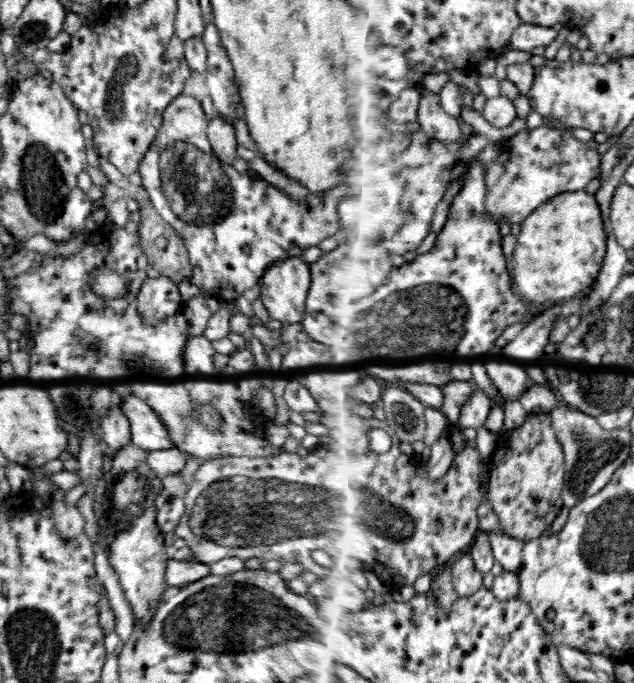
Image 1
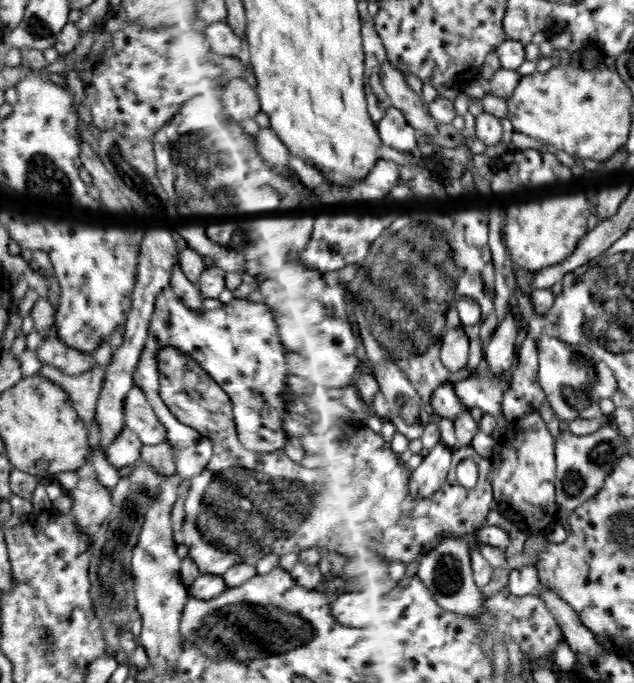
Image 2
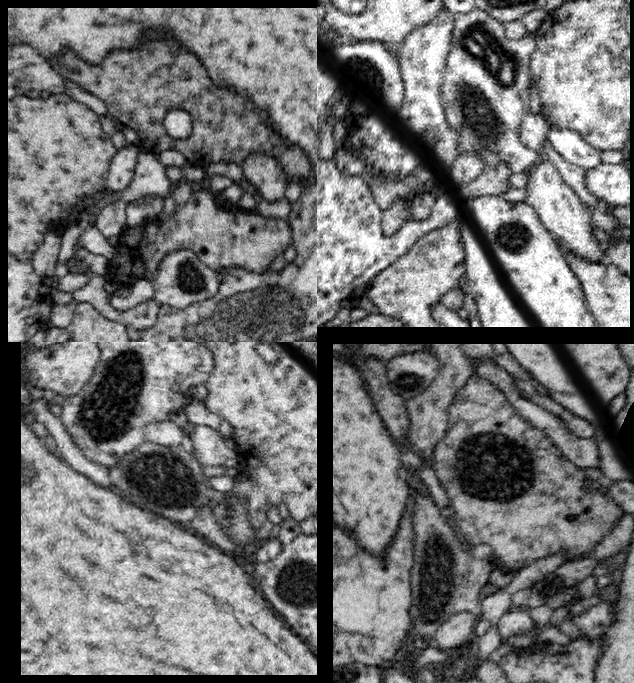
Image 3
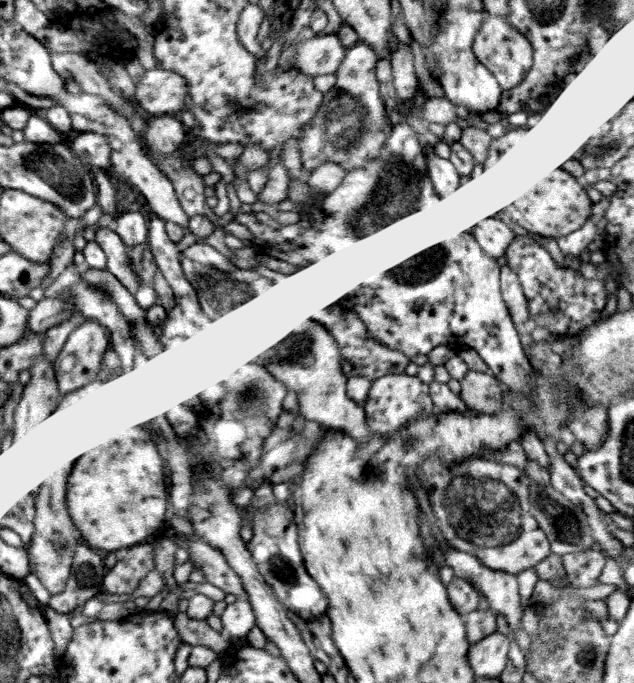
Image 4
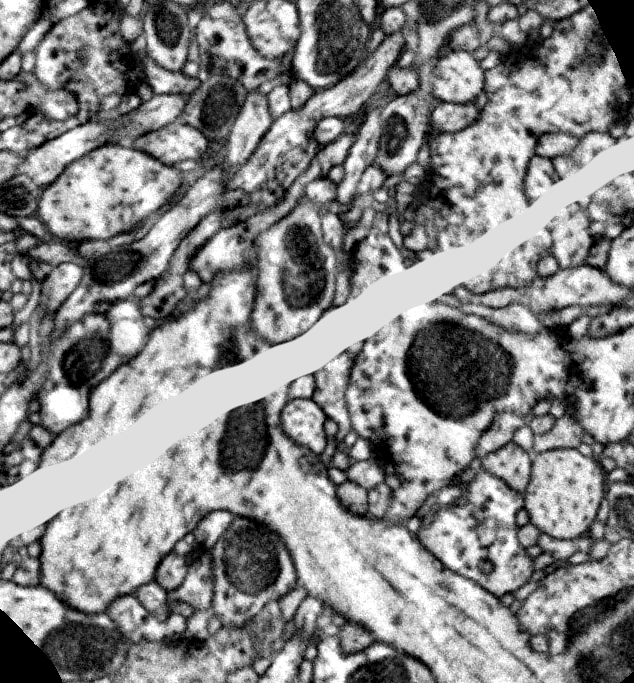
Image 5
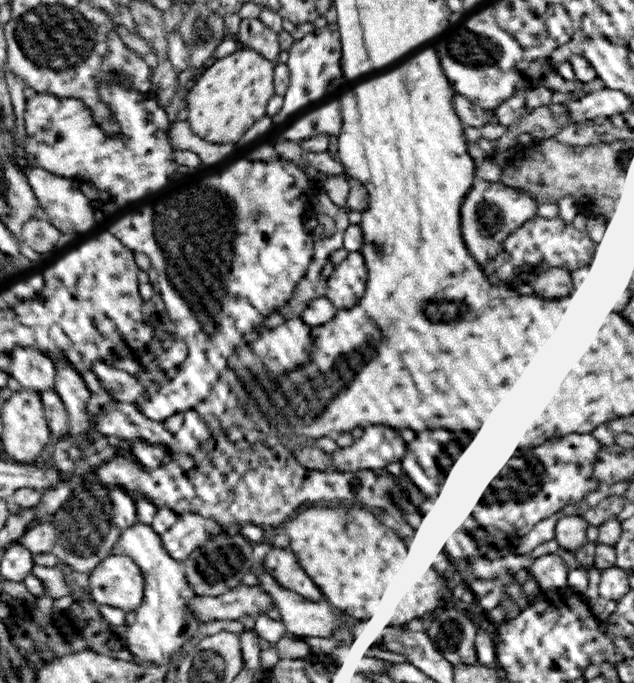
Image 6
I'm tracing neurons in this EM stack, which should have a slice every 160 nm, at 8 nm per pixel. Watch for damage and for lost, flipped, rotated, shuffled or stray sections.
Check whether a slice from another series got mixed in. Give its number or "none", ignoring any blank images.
3

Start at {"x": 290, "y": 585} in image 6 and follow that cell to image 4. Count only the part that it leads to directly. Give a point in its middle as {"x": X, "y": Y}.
{"x": 75, "y": 364}

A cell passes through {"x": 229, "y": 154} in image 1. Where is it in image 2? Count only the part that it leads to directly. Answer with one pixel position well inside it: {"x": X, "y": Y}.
{"x": 243, "y": 103}

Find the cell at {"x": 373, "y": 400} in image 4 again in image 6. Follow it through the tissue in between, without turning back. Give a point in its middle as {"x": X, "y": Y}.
{"x": 346, "y": 285}

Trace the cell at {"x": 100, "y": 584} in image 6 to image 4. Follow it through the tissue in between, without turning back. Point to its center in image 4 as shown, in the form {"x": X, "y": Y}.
{"x": 29, "y": 224}

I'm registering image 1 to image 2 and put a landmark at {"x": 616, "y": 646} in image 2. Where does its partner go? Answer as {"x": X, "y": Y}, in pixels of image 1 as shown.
{"x": 592, "y": 652}

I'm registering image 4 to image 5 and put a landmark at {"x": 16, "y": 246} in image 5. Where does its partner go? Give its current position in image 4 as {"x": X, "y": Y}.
{"x": 134, "y": 580}

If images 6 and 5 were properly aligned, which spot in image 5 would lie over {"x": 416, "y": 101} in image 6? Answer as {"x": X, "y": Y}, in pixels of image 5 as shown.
{"x": 376, "y": 607}

